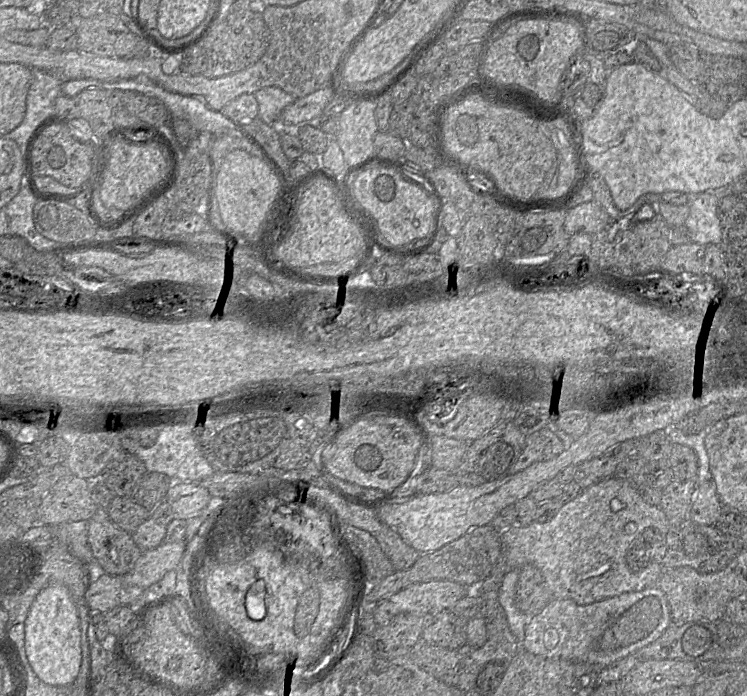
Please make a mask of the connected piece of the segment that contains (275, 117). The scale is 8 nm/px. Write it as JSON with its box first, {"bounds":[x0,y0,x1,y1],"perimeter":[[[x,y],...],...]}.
{"bounds":[254,87,297,126],"perimeter":[[[264,87],[254,93],[258,102],[258,118],[267,124],[279,126],[279,117],[283,109],[297,98],[279,87]]]}

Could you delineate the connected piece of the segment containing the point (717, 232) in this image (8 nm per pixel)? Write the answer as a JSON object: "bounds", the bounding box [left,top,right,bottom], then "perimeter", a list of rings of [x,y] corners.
{"bounds":[684,191,727,246],"perimeter":[[[708,191],[689,201],[689,216],[684,225],[689,231],[691,242],[704,246],[720,245],[722,240],[717,207],[721,195],[727,191]]]}

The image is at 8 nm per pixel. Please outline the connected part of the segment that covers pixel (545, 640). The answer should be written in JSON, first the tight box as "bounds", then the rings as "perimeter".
{"bounds":[523,585,670,667],"perimeter":[[[658,585],[589,605],[579,605],[572,599],[554,598],[539,613],[529,617],[523,649],[542,657],[606,667],[653,643],[670,625],[670,607]]]}

